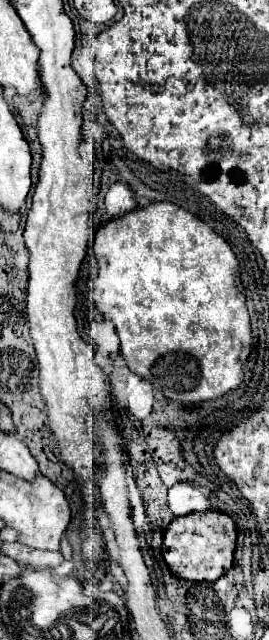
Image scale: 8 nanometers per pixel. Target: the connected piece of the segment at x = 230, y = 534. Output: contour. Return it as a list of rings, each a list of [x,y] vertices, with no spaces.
[[[203,511],[193,515],[183,515],[171,521],[163,533],[163,559],[167,561],[175,577],[187,581],[215,581],[225,575],[233,565],[237,529],[229,515],[221,511]]]

